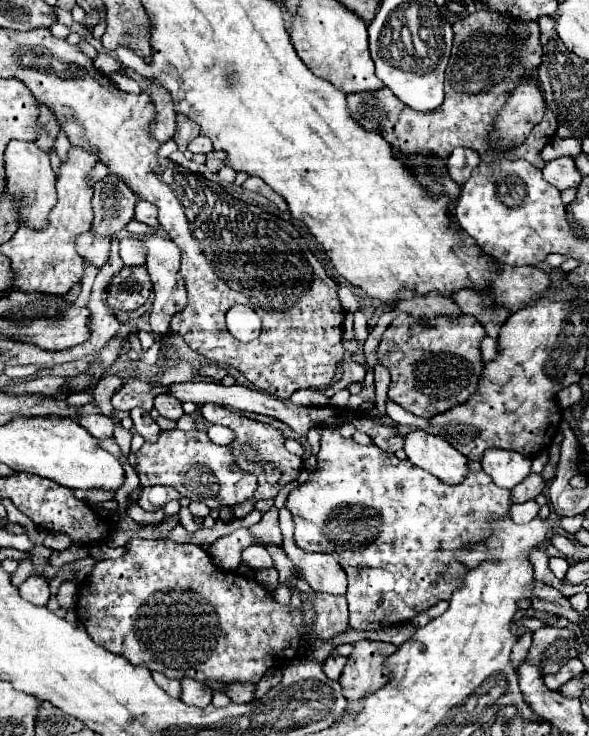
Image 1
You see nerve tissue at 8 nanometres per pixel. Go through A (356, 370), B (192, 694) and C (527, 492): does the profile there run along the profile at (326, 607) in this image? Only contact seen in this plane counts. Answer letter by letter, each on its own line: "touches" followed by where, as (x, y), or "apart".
A: apart
B: touches (193, 679)
C: apart

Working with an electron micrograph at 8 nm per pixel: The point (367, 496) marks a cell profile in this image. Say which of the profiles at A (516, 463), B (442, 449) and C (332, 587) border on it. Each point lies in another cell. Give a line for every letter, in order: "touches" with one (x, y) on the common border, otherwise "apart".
A: touches (493, 481)
B: touches (435, 475)
C: touches (317, 552)

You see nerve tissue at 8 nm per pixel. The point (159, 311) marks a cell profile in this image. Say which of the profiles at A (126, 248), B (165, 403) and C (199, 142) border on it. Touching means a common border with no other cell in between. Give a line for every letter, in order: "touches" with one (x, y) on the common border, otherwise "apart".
A: touches (145, 249)
B: apart
C: apart

